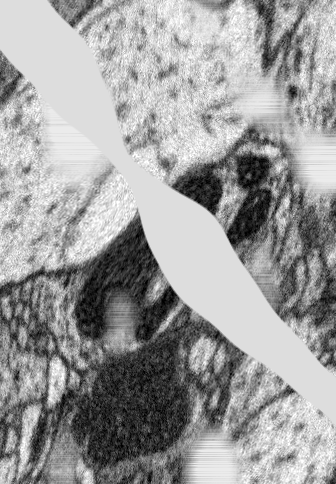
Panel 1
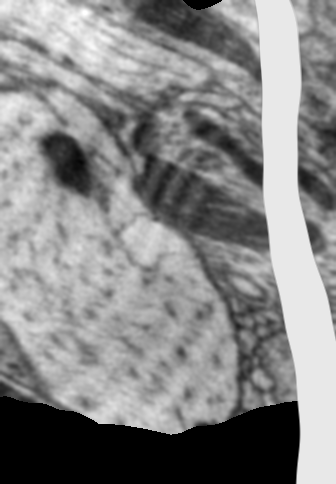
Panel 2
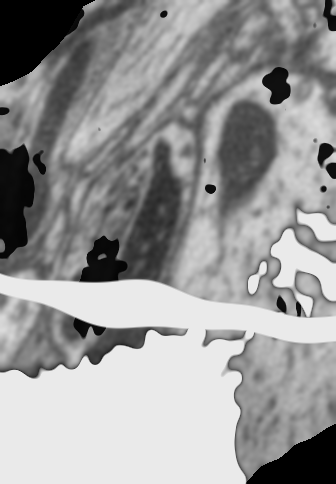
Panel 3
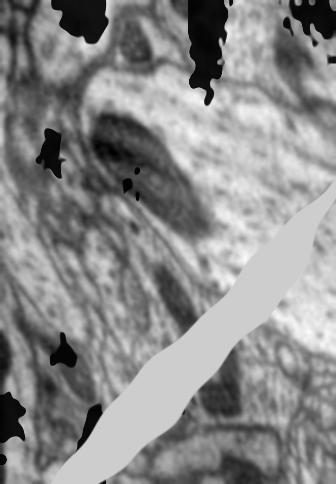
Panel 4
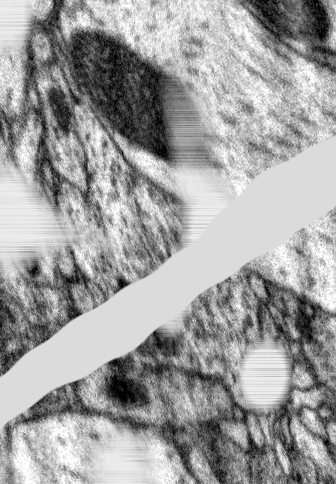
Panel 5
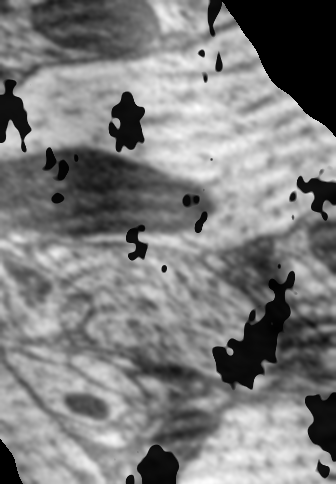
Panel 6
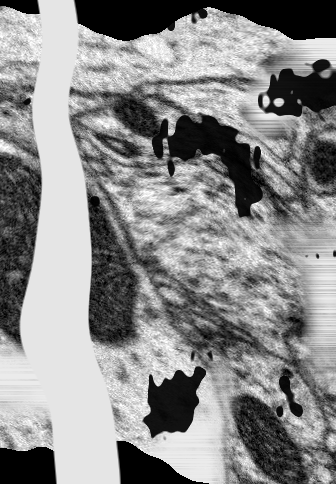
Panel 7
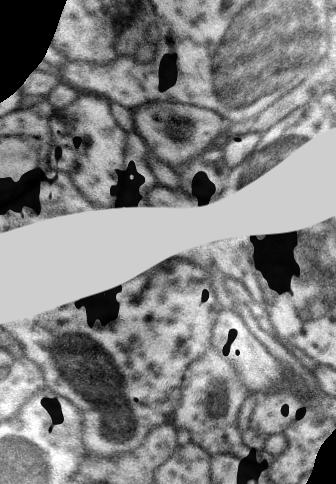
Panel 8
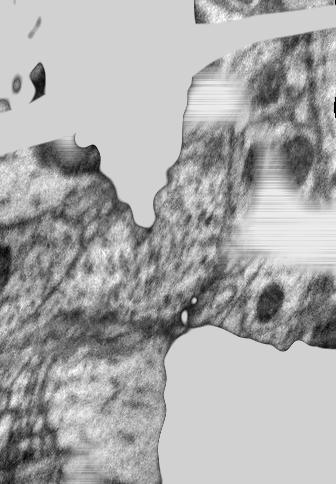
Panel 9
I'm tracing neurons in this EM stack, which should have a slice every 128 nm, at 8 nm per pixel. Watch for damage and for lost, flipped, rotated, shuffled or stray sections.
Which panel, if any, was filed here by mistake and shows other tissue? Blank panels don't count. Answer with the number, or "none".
8

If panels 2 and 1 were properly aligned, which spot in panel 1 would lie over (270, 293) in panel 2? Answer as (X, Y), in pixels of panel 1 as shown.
(49, 312)

